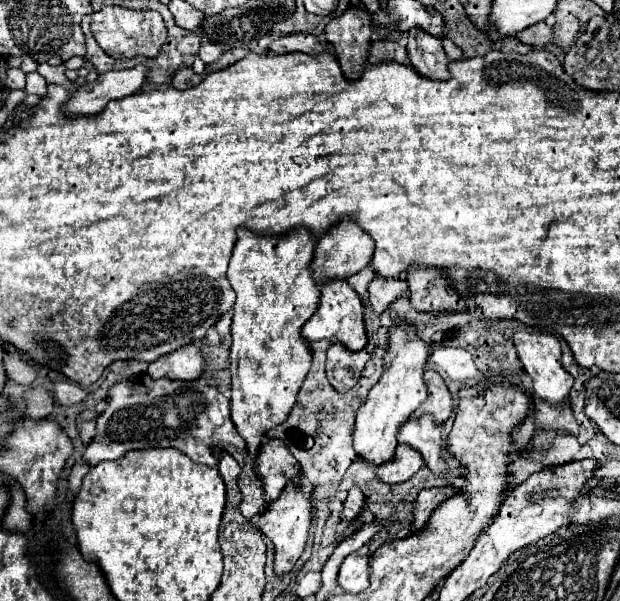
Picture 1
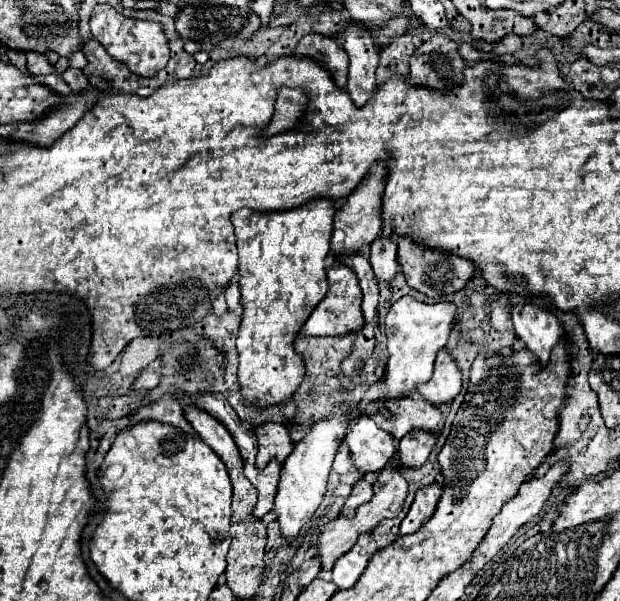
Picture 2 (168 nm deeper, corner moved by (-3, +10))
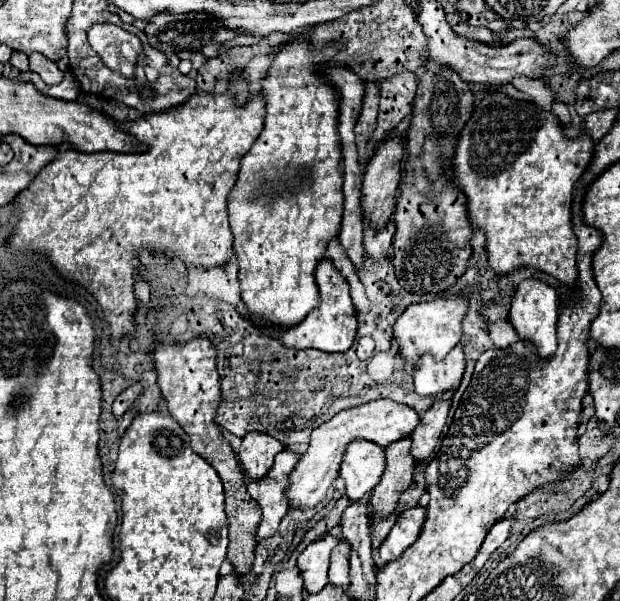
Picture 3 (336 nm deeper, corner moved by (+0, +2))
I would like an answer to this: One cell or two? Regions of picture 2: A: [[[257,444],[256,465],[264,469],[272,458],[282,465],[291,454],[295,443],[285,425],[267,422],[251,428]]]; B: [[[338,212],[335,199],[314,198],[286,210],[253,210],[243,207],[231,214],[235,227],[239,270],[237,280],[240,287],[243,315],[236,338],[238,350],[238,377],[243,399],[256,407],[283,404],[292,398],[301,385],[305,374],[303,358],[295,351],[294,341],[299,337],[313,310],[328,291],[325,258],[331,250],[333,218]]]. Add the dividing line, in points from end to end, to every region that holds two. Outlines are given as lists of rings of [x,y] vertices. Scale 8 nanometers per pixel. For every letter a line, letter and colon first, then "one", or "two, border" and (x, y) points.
A: one
B: one

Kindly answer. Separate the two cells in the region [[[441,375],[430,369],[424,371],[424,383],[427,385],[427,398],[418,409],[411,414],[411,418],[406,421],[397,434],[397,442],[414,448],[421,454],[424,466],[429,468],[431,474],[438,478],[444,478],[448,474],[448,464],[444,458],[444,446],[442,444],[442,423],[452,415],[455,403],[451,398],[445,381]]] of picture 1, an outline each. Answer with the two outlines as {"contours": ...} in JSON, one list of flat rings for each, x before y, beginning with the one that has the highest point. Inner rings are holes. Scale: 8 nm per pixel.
{"contours":[[[430,369,424,371,424,383,427,385,427,398,418,409,411,414,412,419,420,418,423,414,429,414,436,423,442,425,455,408,455,403,451,398,445,381,441,375]],[[423,414,420,418,408,419,397,434,397,442,417,450,424,466,438,478,444,478,449,468,444,458,442,432,442,425,436,423,431,415]]]}

